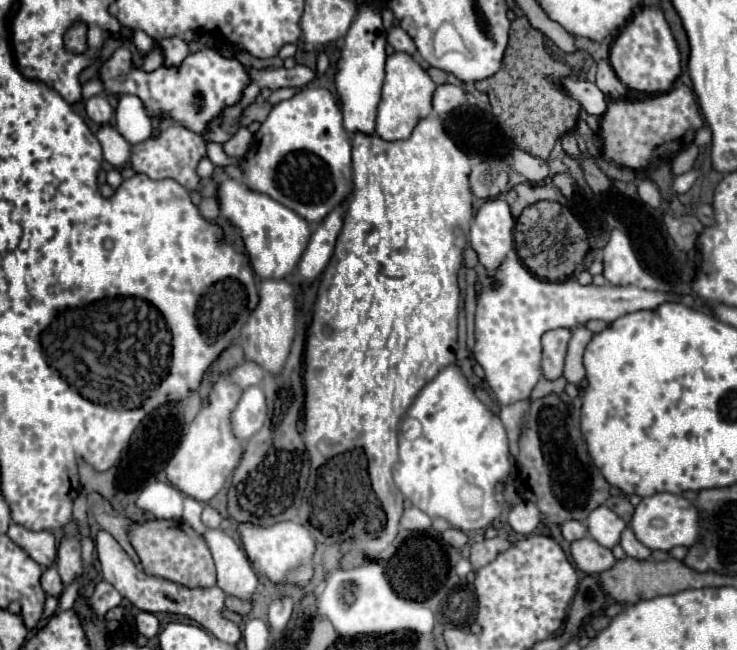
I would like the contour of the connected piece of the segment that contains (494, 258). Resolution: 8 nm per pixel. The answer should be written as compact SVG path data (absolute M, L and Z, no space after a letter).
M503 198L487 200L475 214L469 242L489 278L513 250L513 228L515 220Z

